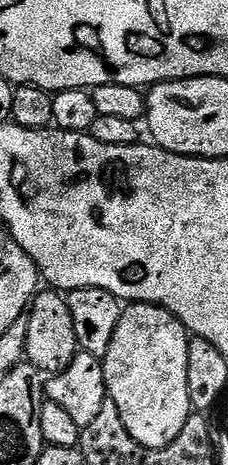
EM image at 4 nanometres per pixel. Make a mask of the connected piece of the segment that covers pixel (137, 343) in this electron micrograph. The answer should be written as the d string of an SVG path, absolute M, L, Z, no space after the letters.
M128 304L117 323L117 331L113 331L109 351L101 360L108 398L117 403L125 431L150 449L172 445L193 412L189 399L187 328L159 305Z

